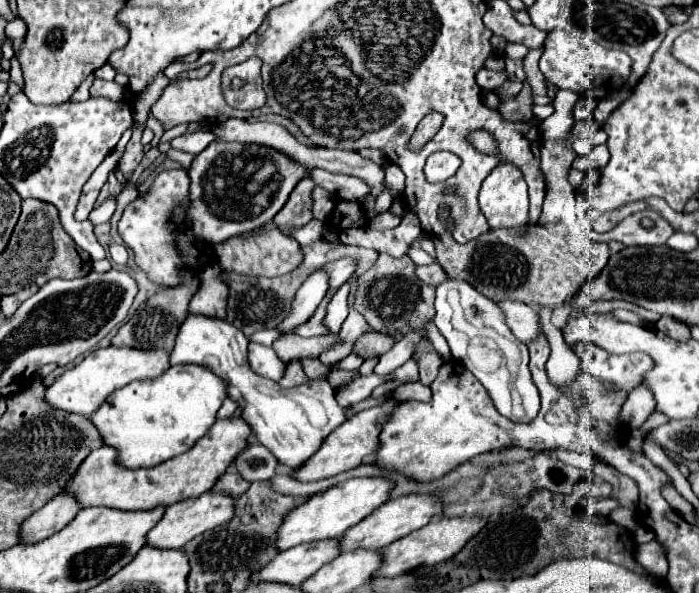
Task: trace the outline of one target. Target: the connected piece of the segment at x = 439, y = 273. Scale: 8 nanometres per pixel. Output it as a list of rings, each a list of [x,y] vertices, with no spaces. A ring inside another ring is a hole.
[[[428,265],[428,267],[418,267],[416,275],[420,281],[424,281],[430,287],[438,287],[440,283],[444,283],[448,279],[446,271],[440,265]]]

